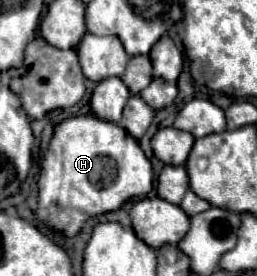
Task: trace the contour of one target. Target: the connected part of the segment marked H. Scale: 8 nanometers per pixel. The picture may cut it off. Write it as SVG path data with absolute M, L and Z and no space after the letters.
M96 115L62 121L54 129L38 179L38 219L66 237L76 237L90 217L116 211L130 197L150 193L152 165L136 139L132 139L130 153L124 153L126 135L126 129Z

